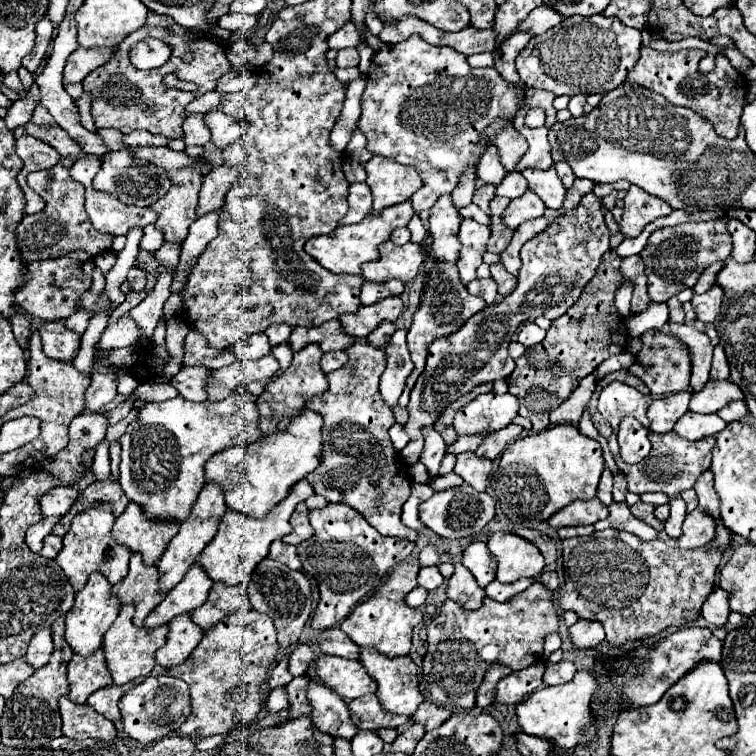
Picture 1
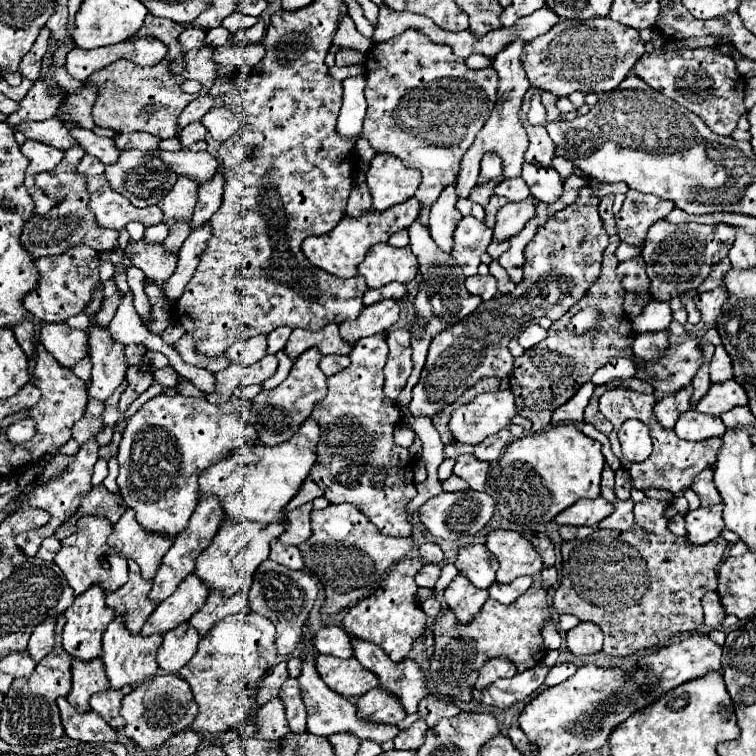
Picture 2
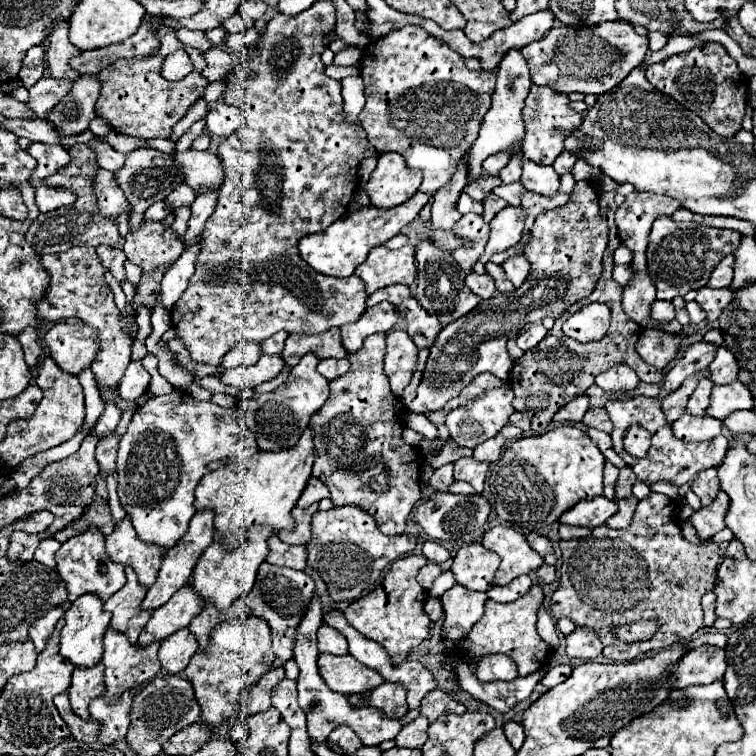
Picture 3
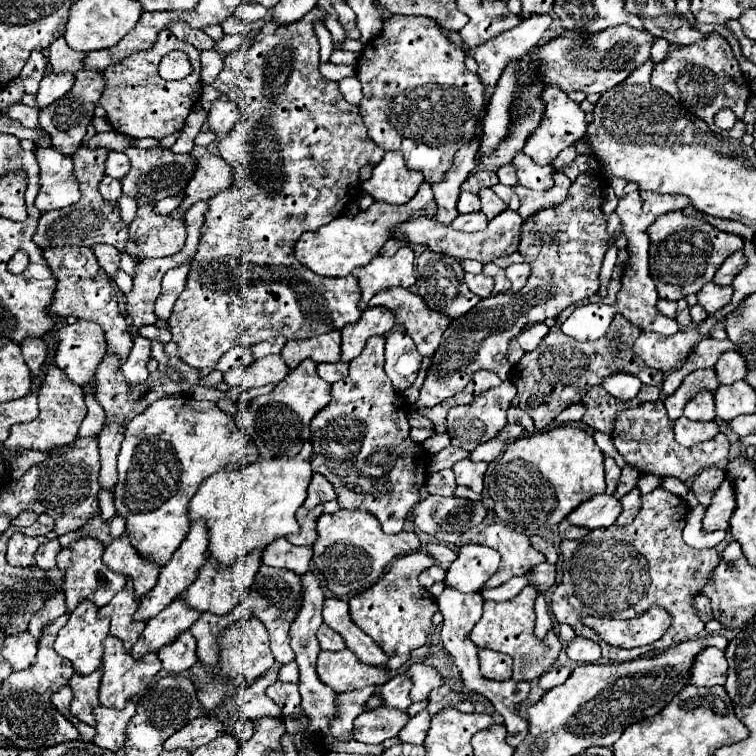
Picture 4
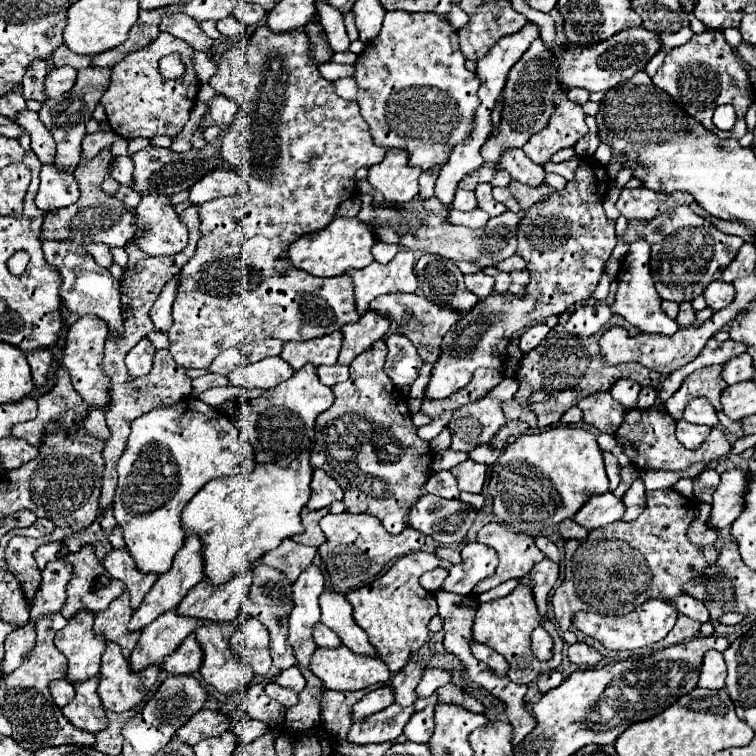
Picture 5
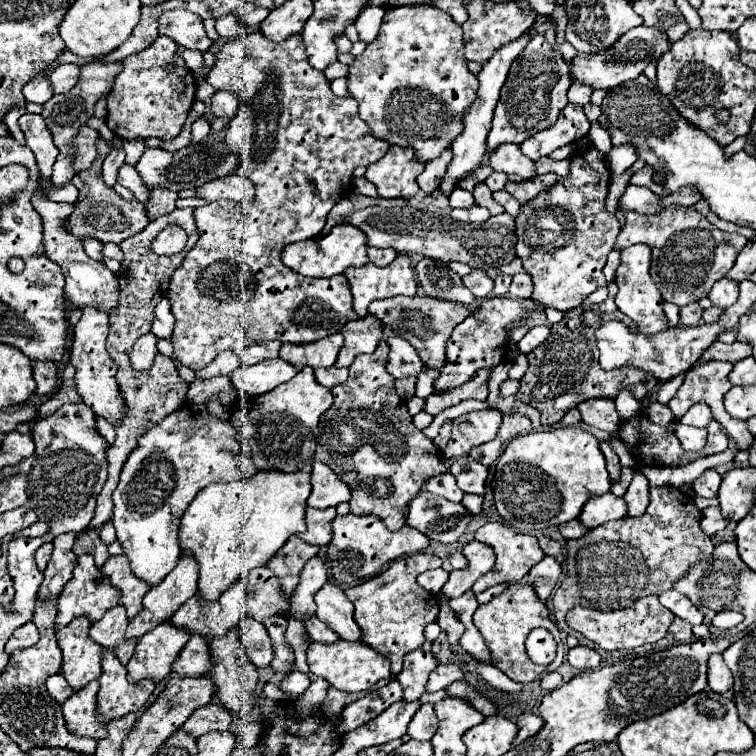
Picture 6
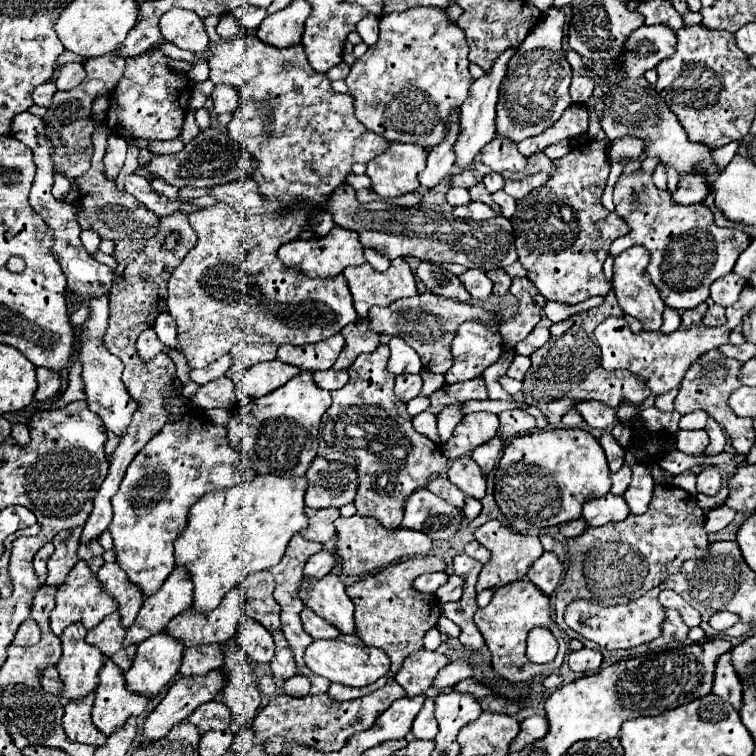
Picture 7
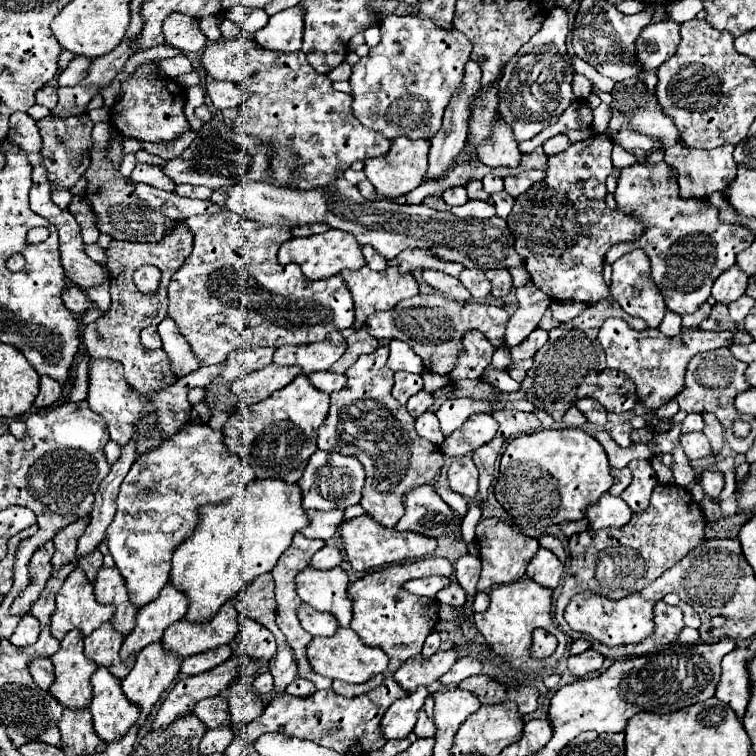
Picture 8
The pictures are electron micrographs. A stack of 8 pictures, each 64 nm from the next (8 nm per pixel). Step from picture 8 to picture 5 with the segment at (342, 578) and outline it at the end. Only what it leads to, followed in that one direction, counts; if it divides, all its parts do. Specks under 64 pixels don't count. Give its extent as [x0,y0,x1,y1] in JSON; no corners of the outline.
[320,590,378,656]

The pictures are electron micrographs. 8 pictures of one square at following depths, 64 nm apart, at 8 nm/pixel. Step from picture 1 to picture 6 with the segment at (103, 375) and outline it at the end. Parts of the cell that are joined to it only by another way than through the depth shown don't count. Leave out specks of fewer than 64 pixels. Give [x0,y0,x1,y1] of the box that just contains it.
[32,186,118,314]

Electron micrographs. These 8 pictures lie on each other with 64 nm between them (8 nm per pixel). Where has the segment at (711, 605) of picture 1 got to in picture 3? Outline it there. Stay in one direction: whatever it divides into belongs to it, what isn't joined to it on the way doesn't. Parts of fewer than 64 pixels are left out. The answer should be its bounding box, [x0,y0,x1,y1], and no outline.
[702,592,716,626]

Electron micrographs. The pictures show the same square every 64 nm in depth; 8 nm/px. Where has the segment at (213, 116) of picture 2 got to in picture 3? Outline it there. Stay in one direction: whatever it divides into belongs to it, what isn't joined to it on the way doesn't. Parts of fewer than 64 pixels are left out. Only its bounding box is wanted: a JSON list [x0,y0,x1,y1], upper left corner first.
[206,102,244,138]

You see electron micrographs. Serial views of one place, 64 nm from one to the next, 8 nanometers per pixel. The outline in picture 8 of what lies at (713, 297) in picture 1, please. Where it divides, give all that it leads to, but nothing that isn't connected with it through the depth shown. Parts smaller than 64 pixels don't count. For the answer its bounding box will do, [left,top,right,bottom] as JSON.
[712,266,748,304]

